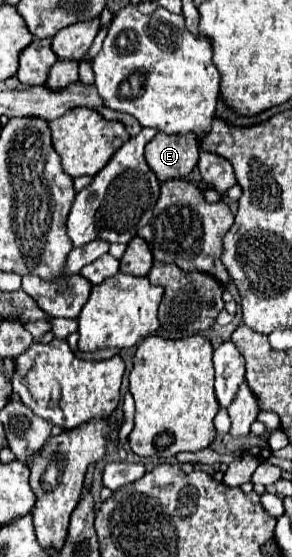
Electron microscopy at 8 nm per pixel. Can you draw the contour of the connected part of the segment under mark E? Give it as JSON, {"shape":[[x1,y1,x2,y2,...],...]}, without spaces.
{"shape":[[157,132,157,136,145,146,145,160,157,178,183,178,199,160,199,142,193,134,169,136]]}

